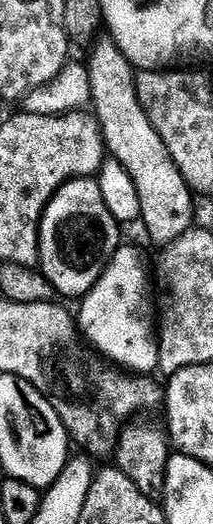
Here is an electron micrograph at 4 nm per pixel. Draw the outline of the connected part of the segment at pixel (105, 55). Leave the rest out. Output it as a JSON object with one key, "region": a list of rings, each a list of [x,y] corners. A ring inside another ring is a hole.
{"region":[[[101,37],[92,44],[89,53],[89,63],[87,62],[89,97],[92,108],[95,107],[93,109],[97,121],[101,124],[108,154],[114,160],[118,160],[122,169],[132,177],[137,174],[138,164],[135,161],[142,159],[168,160],[167,145],[163,145],[163,137],[159,137],[155,125],[151,125],[137,96],[138,72],[133,64],[127,61],[127,57],[123,57],[119,45],[115,45],[112,37]]]}

